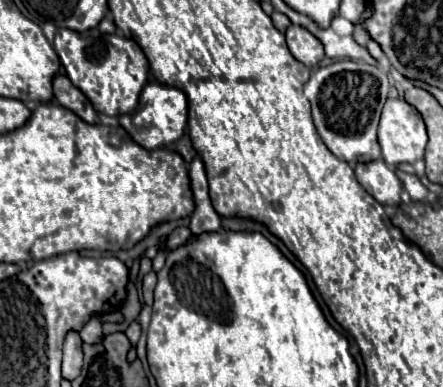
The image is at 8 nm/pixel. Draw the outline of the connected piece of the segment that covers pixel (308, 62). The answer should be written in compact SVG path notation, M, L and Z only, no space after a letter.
M290 25L286 31L286 41L288 41L290 53L306 67L316 67L322 63L324 45L308 29L298 27L298 25Z

